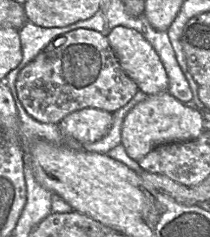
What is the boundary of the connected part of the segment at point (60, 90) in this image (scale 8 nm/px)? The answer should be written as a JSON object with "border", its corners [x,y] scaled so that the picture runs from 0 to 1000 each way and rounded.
{"border":[[[357,122],[252,165],[76,329],[86,414],[138,489],[190,519],[281,523],[314,489],[410,456],[543,477],[657,392],[657,359],[576,287],[510,152],[433,122]]]}

